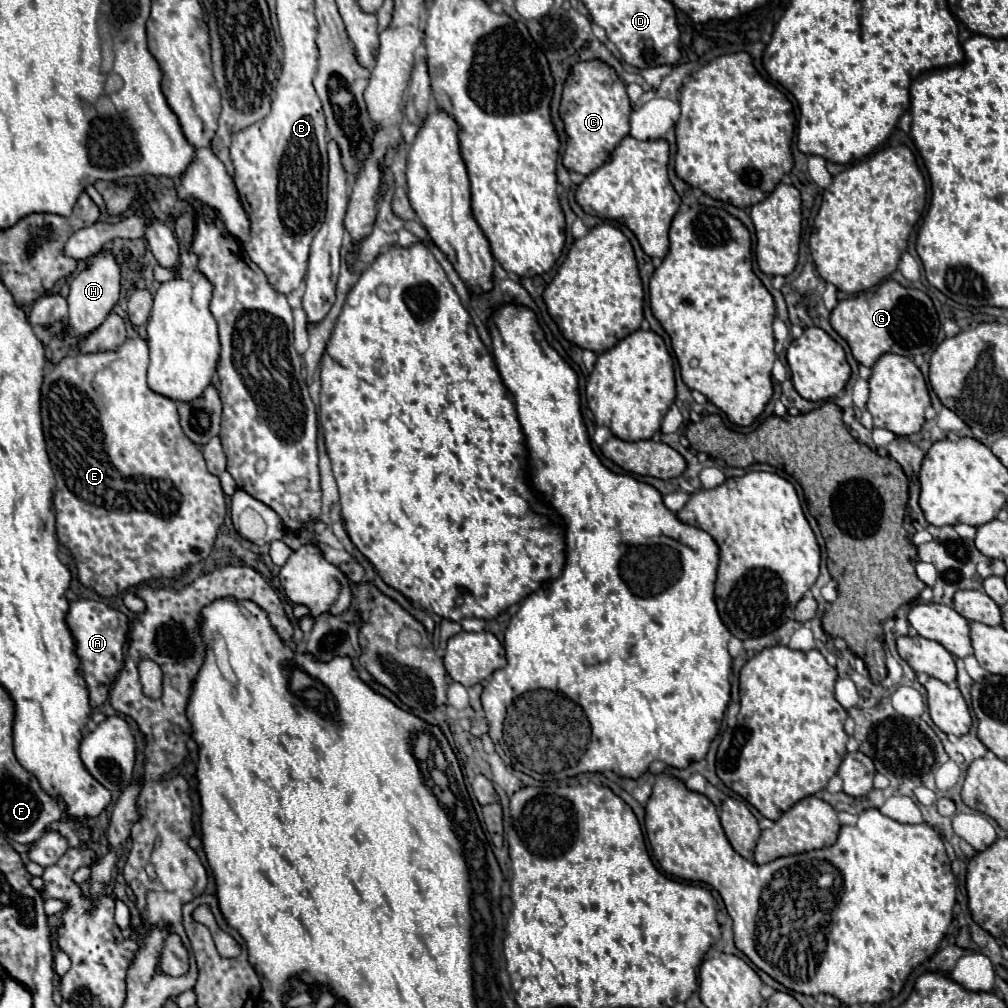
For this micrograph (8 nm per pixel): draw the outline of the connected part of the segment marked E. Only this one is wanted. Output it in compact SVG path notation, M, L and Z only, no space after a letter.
M136 336L136 338L126 338L126 342L120 344L116 350L96 352L96 354L72 352L70 356L62 358L58 364L48 364L44 372L42 424L44 424L48 456L56 474L56 496L54 496L56 536L58 536L58 542L72 552L76 568L78 568L78 580L86 588L92 588L94 592L98 592L100 596L116 596L120 592L134 590L154 580L178 578L190 564L204 560L212 552L218 530L226 516L226 498L220 486L220 478L208 472L204 456L198 450L198 446L194 442L188 442L188 438L184 438L184 430L180 426L180 416L178 416L178 402L162 394L156 394L154 390L148 388L146 368L148 368L148 342Z

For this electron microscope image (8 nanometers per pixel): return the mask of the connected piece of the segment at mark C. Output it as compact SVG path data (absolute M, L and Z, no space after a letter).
M602 60L576 64L564 84L560 104L560 116L568 134L566 152L562 156L564 166L580 174L590 174L600 164L604 164L610 152L618 146L618 142L628 136L630 112L632 106L626 94L626 84L620 80L612 66Z

